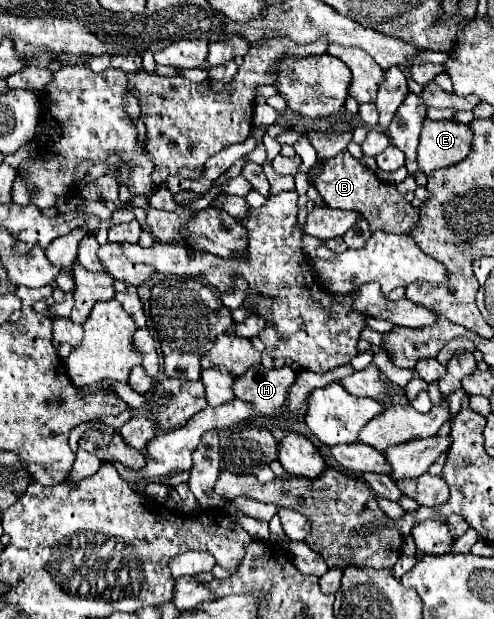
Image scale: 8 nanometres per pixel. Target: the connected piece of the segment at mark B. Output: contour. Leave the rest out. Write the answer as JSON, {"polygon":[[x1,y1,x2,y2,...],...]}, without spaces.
{"polygon":[[340,152,336,158,330,158,324,162,322,172,316,176,314,186,326,206,360,212,364,220,368,222,370,230,382,230,392,234,410,234,412,228,418,226,418,208,414,208,410,202,404,200,402,194,394,186,388,186,376,178,372,170,362,166,350,152]]}

